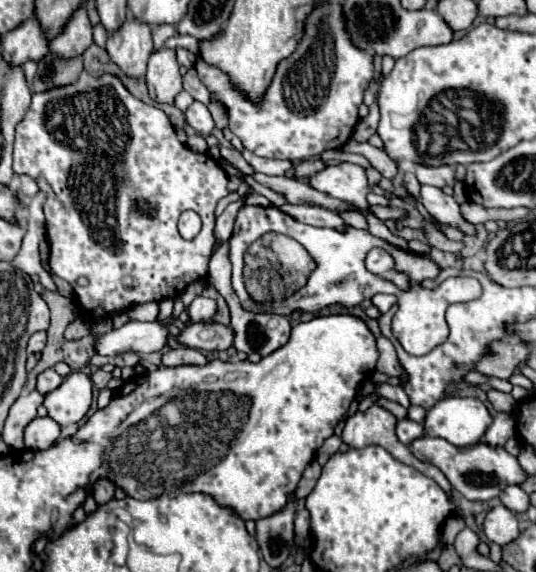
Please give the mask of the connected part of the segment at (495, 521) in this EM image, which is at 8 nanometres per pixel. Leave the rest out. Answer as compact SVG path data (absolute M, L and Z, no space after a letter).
M496 505L484 521L484 535L488 537L488 541L506 547L510 545L510 541L514 541L514 537L518 537L520 533L520 523L516 519L516 515L506 509L504 505Z

